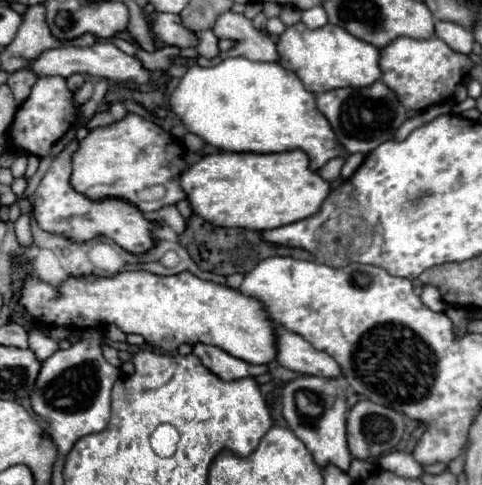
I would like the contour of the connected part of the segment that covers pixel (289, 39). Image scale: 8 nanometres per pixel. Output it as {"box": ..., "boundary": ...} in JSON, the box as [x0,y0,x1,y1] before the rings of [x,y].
{"box":[277,22,381,94],"boundary":[[[303,22],[287,26],[285,32],[277,40],[279,64],[295,72],[305,88],[313,94],[327,92],[333,88],[345,86],[369,86],[381,78],[381,70],[377,68],[377,48],[369,42],[357,40],[345,28],[337,28],[335,24],[325,24],[317,30],[309,30]]]}

